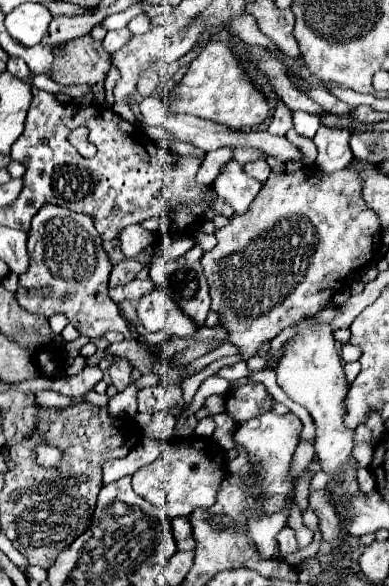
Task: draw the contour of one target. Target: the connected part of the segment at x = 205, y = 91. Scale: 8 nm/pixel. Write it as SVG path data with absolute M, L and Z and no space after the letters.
M210 41L190 63L186 75L172 89L166 91L162 101L174 113L196 115L226 125L230 129L254 127L268 117L266 97L250 83L228 41Z

